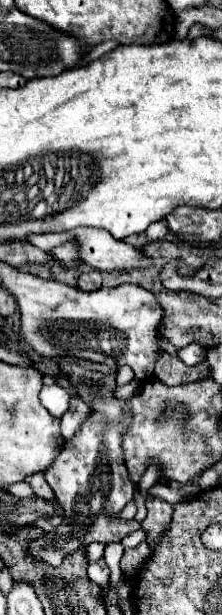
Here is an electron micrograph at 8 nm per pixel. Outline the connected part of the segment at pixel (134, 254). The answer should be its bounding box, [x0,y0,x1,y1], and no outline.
[27,228,149,272]

